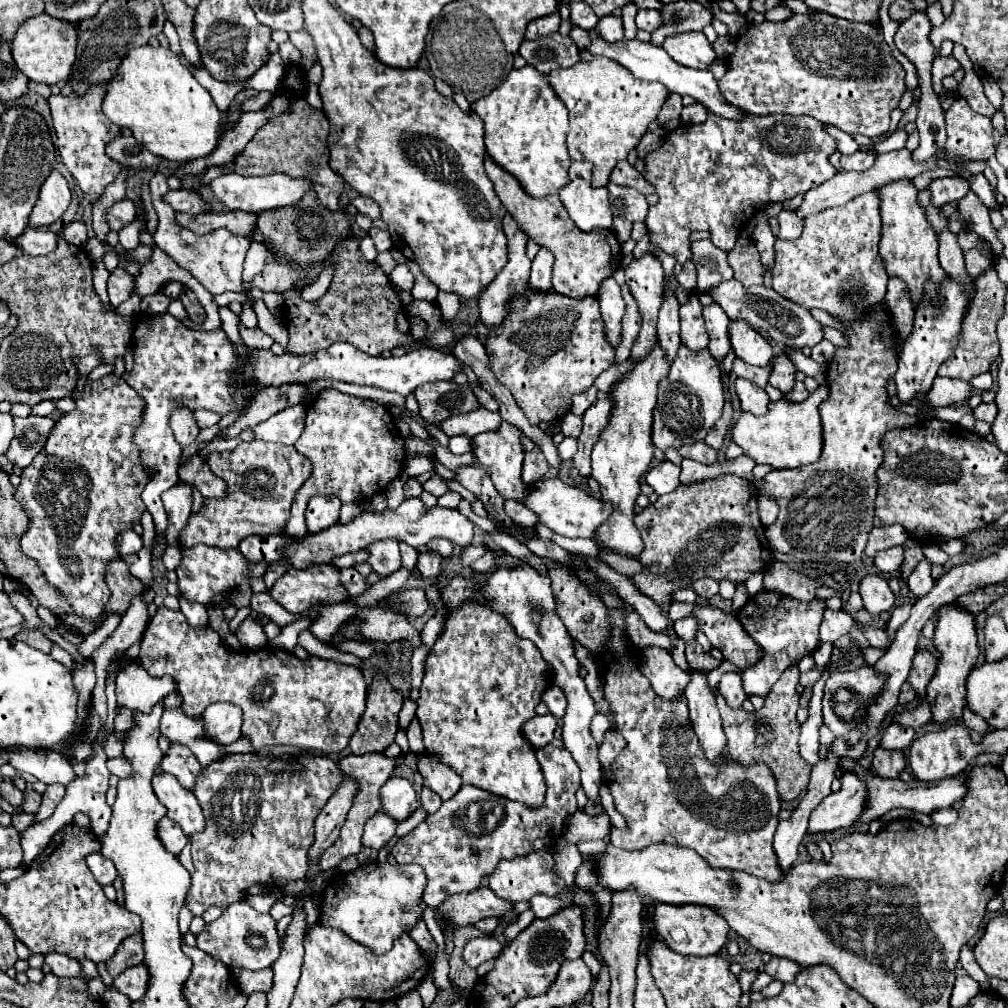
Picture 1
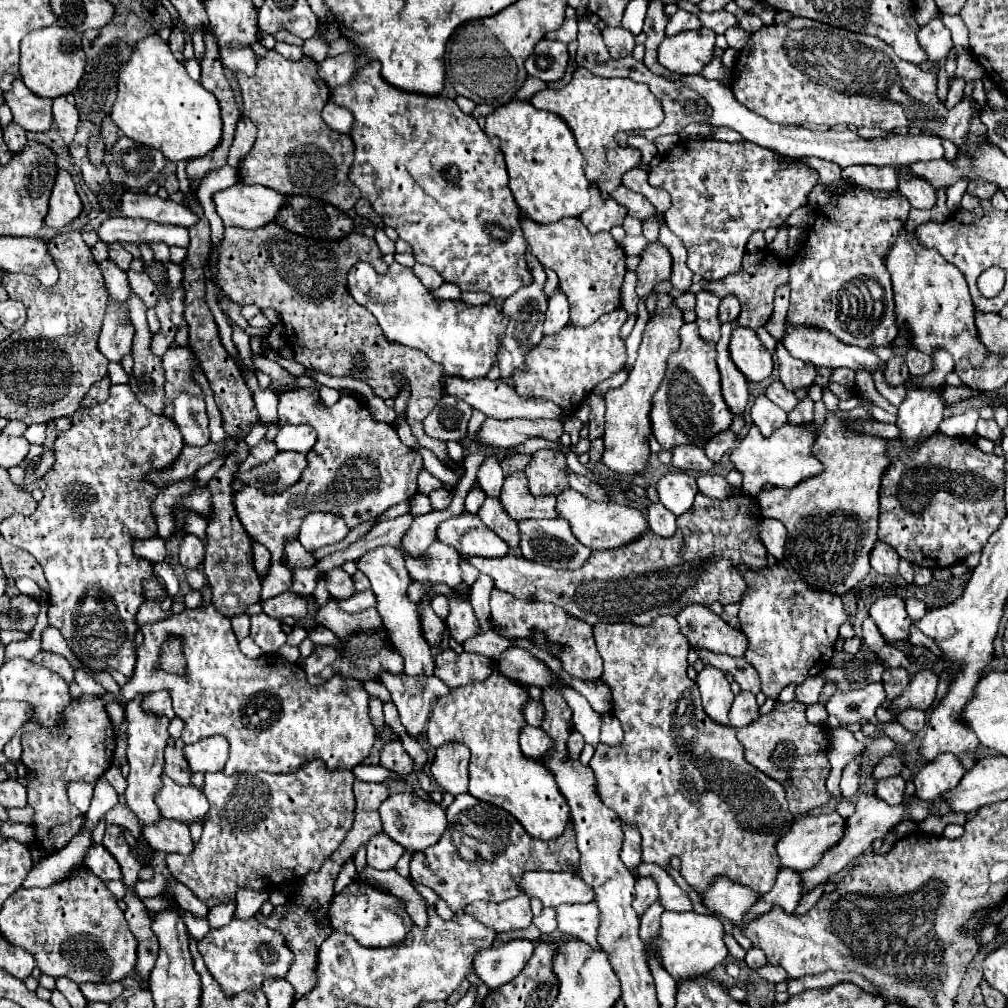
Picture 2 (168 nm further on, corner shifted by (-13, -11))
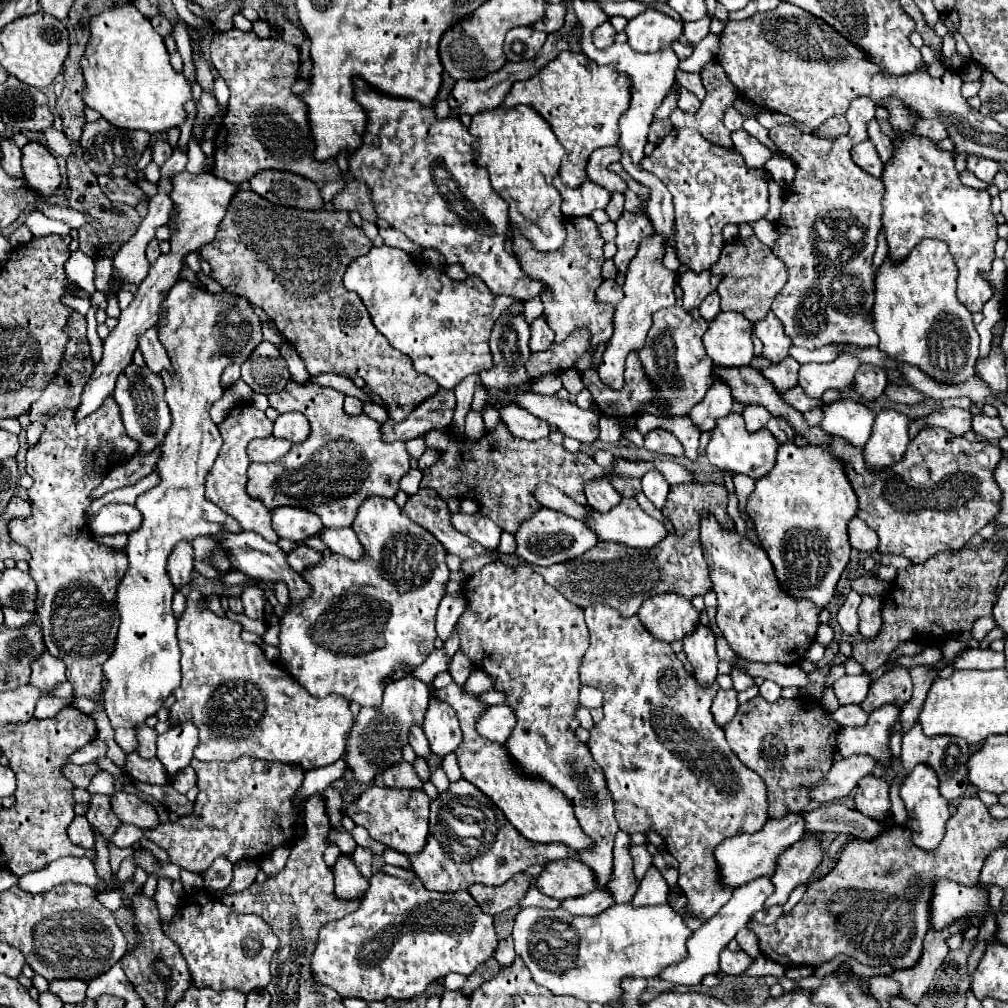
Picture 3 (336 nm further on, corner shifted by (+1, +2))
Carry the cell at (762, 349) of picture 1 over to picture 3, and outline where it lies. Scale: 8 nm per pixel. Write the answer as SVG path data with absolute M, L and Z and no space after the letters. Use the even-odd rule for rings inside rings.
M720 313L704 335L704 347L718 367L746 367L754 359L752 323L740 313Z

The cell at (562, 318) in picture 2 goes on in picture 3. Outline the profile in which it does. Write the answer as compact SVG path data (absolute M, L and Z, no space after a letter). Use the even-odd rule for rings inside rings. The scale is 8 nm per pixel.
M536 317L532 323L530 349L532 351L546 351L552 343L554 343L554 331L548 327L544 317Z

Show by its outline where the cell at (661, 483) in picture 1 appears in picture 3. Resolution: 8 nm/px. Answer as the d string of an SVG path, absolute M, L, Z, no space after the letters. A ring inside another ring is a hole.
M648 471L648 475L644 475L644 479L642 479L642 491L654 503L654 507L662 509L666 503L670 485L666 483L664 475L660 475L660 471Z

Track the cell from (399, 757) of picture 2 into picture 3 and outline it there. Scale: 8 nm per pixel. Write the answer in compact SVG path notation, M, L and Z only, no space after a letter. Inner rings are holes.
M406 761L394 763L382 775L384 775L384 785L386 787L404 787L404 789L420 789L422 787L422 781L418 779L416 771Z

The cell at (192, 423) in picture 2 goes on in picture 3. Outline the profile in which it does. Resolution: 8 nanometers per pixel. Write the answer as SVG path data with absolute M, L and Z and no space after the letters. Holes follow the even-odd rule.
M156 327L148 329L148 331L140 337L140 351L142 351L142 355L144 355L144 361L146 361L148 369L152 369L152 371L172 371L168 353L164 351L164 345L162 345L160 339L158 339Z

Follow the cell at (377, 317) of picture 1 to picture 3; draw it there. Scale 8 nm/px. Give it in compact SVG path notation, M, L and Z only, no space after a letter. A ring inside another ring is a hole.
M248 187L240 189L232 199L224 223L220 223L216 239L206 243L198 253L212 267L212 277L224 289L246 297L250 303L258 305L272 319L282 337L298 351L310 375L336 373L344 377L358 375L376 393L388 409L392 421L400 423L410 415L410 411L434 395L440 387L428 375L420 375L412 367L408 355L396 351L380 331L372 325L372 319L356 293L350 293L342 285L342 275L348 263L372 249L372 241L356 227L346 211L298 211L288 207L278 207Z

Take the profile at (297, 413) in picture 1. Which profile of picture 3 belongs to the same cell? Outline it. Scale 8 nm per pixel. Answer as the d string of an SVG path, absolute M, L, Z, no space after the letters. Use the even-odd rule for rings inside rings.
M296 411L282 413L274 421L274 437L282 437L292 443L300 443L308 437L308 433L310 433L310 425L302 413L296 413Z

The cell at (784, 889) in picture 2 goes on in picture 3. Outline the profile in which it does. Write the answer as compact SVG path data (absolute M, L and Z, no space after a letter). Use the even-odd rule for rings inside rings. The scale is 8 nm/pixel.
M754 879L752 883L746 883L744 887L738 887L730 901L712 917L708 919L700 929L696 929L692 933L692 939L688 939L686 947L688 947L688 957L680 963L676 963L674 967L668 967L660 973L662 979L666 981L672 981L676 985L686 985L686 987L692 987L692 985L700 985L700 981L708 975L708 973L718 973L718 963L720 963L720 951L734 939L734 935L746 927L746 923L750 921L750 917L756 913L756 911L762 911L764 909L764 903L768 899L768 895L772 895L772 879Z

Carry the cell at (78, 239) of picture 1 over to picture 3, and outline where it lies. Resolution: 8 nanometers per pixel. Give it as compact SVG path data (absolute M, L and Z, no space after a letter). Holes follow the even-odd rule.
M37 210L27 216L24 224L30 229L34 236L48 235L50 233L68 235L68 233L70 233L70 227L68 227L66 223L48 219Z

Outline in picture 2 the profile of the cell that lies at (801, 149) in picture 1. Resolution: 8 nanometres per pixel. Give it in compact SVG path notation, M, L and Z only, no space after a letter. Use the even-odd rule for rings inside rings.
M680 140L662 162L650 170L648 182L670 194L672 206L664 214L664 220L684 242L684 248L688 250L688 268L710 282L722 280L742 268L746 240L756 230L764 232L772 226L778 228L796 208L808 204L808 194L816 186L816 172L802 162L788 162L788 158L750 142L728 144L720 140Z

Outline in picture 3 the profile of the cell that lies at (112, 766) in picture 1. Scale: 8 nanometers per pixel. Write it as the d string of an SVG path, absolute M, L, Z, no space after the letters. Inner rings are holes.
M68 763L64 767L64 775L74 783L74 787L80 787L80 789L86 789L88 783L92 781L92 777L96 773L100 773L102 769L96 765L96 763L88 763L88 765L74 765L74 763Z

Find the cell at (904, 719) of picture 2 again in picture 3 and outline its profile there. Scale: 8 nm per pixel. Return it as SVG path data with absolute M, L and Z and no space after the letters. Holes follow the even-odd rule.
M890 703L890 705L884 705L872 711L864 727L860 729L842 727L836 737L838 751L844 757L866 753L866 755L872 755L878 763L890 761L892 755L888 749L888 737L890 737L890 729L896 723L898 715L900 715L900 709Z

